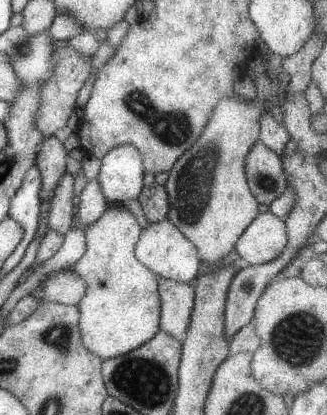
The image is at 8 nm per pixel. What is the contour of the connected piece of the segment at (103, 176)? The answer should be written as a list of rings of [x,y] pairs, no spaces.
[[[120,145],[100,159],[96,181],[108,202],[122,204],[137,199],[143,189],[140,153],[132,145]]]

